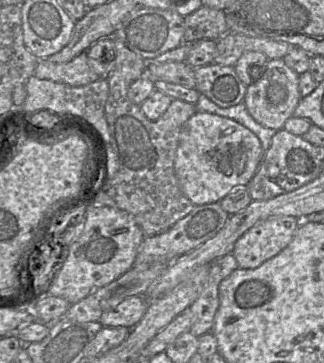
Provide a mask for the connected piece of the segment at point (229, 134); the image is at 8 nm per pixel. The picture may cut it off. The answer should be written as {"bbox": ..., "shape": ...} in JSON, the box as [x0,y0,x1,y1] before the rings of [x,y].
{"bbox":[174,111,264,206],"shape":[[[196,111],[181,130],[174,172],[182,192],[195,206],[219,202],[233,189],[247,187],[264,153],[259,138],[247,127],[230,118]]]}

